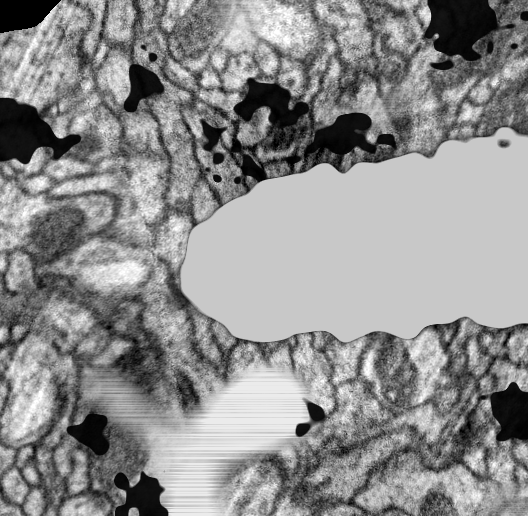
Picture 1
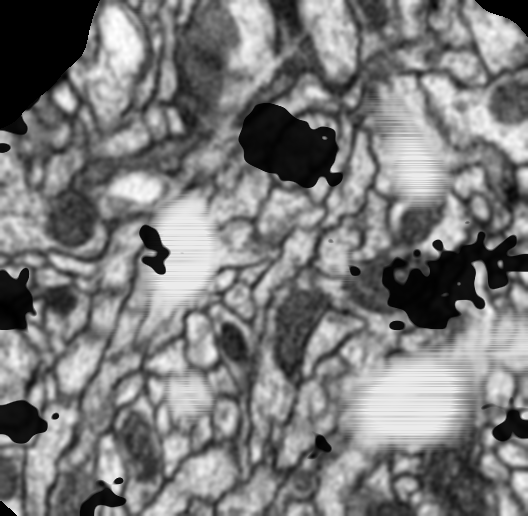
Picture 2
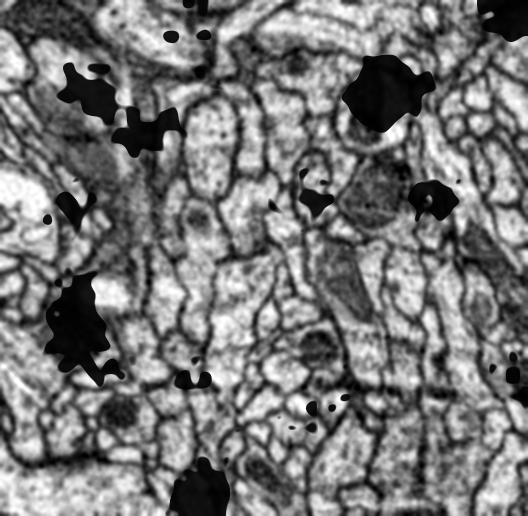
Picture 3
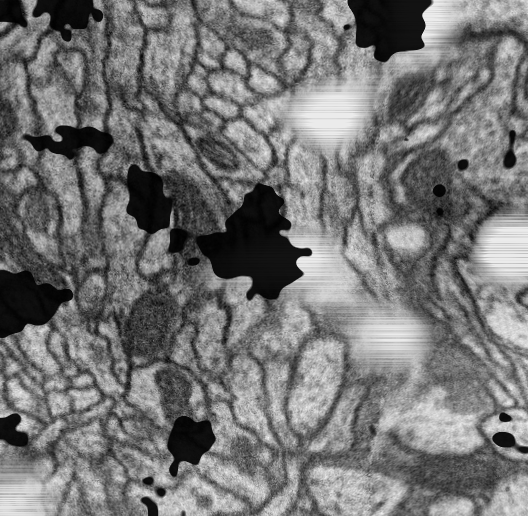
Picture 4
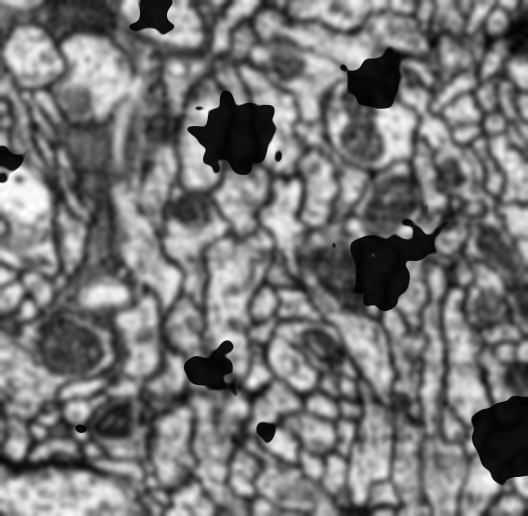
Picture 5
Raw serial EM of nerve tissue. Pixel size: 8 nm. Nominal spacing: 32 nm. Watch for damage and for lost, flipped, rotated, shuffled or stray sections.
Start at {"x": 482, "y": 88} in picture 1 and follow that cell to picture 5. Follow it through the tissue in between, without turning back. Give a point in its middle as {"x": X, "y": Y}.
{"x": 506, "y": 350}

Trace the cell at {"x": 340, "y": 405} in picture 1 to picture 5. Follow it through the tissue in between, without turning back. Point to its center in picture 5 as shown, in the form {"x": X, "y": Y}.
{"x": 311, "y": 78}

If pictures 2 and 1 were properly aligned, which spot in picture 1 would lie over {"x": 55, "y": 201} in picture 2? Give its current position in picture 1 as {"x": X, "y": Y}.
{"x": 28, "y": 250}

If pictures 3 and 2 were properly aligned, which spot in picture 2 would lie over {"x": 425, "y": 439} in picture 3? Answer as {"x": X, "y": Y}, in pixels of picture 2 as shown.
{"x": 265, "y": 509}

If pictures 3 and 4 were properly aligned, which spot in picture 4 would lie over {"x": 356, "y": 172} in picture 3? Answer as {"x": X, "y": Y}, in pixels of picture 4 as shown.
{"x": 170, "y": 348}

